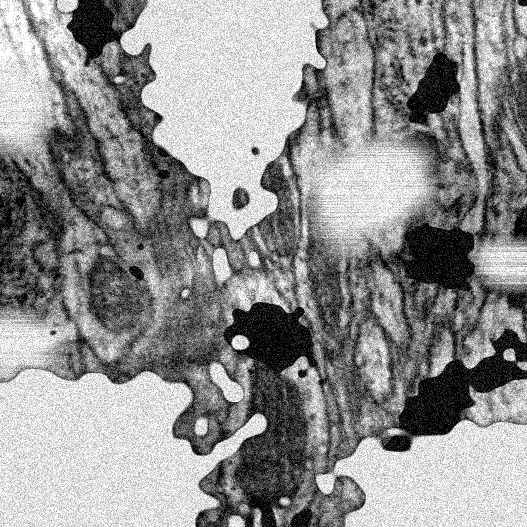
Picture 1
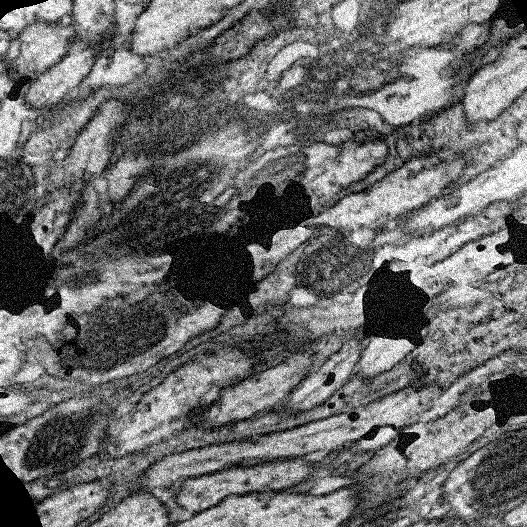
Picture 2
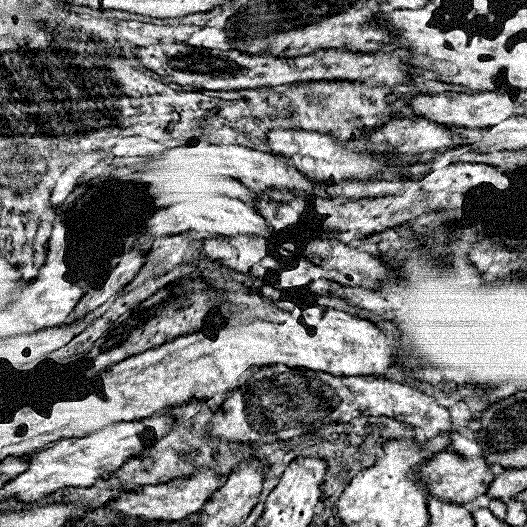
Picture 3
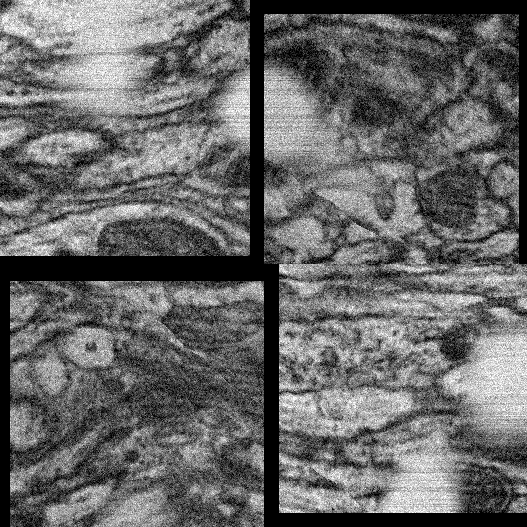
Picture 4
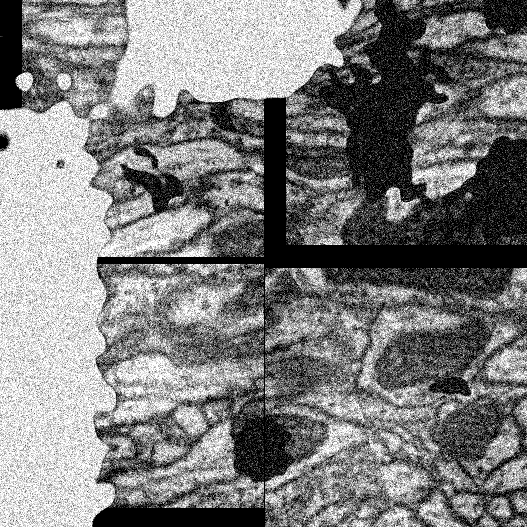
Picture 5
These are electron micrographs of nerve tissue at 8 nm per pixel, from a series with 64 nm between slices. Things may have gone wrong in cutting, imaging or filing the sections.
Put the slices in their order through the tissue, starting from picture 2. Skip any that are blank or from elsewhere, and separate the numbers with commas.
2, 4, 1, 5, 3

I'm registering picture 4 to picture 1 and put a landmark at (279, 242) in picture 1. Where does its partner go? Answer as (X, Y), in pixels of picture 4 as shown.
(492, 497)

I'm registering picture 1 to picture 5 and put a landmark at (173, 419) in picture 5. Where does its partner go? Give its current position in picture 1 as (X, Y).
(111, 201)

